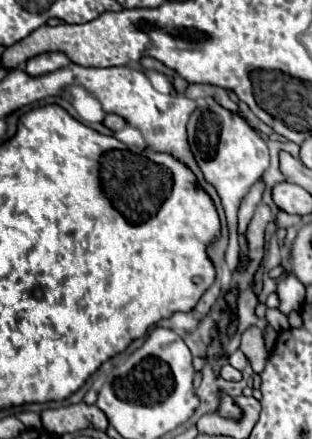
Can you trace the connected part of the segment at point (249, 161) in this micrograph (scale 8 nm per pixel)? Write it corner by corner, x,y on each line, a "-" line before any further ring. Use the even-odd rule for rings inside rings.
219,104
197,108
191,114
187,122
187,138
189,138
191,152
197,160
197,166
201,168
205,180
217,190
221,198
221,204
227,216
227,226
229,226
229,250
231,250
231,258
225,258
225,260
227,260
229,270
233,272
239,262
237,212
249,188
269,168
267,144
261,140
261,136
251,126
247,126
247,122
243,122
243,118
239,118
239,114
233,114

